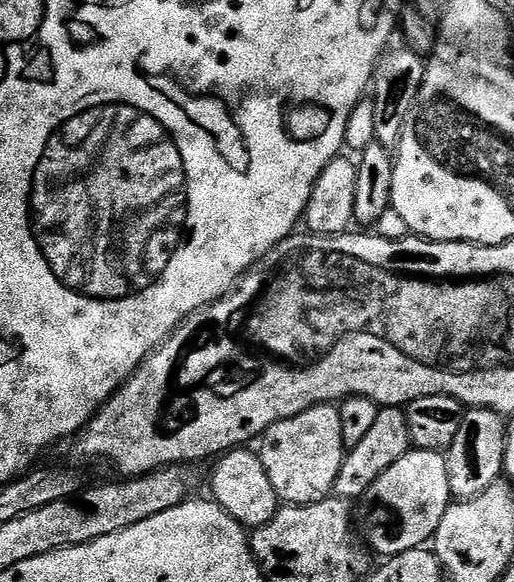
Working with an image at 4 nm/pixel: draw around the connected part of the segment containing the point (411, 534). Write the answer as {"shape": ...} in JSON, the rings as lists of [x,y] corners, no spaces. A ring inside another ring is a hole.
{"shape":[[[412,448],[397,464],[381,472],[363,494],[357,506],[357,530],[376,555],[395,558],[401,552],[426,547],[434,539],[441,516],[445,516],[452,501],[446,457],[438,450]]]}

